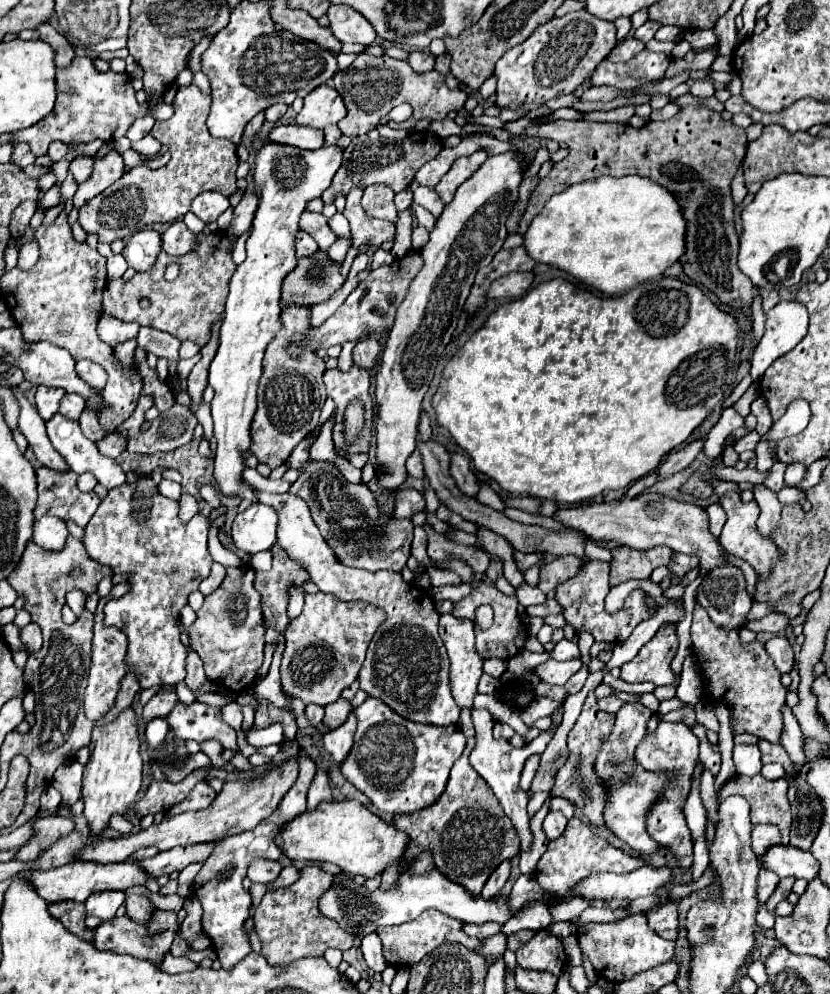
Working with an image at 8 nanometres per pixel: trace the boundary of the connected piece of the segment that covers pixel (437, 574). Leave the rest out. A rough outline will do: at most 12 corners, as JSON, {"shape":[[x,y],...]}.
{"shape":[[429,568],[431,586],[461,584],[451,570]]}

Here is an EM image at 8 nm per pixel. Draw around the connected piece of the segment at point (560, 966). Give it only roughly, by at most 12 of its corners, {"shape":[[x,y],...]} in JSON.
{"shape":[[539,930],[517,950],[521,968],[561,976],[561,940]]}

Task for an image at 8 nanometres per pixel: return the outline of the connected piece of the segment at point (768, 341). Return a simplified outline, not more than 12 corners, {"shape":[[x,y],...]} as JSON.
{"shape":[[781,300],[765,316],[753,382],[807,334],[807,308]]}

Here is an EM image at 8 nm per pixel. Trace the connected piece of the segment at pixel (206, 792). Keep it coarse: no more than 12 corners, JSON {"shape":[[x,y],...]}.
{"shape":[[207,780],[197,782],[189,798],[169,808],[165,818],[187,810],[203,810],[215,792]]}

